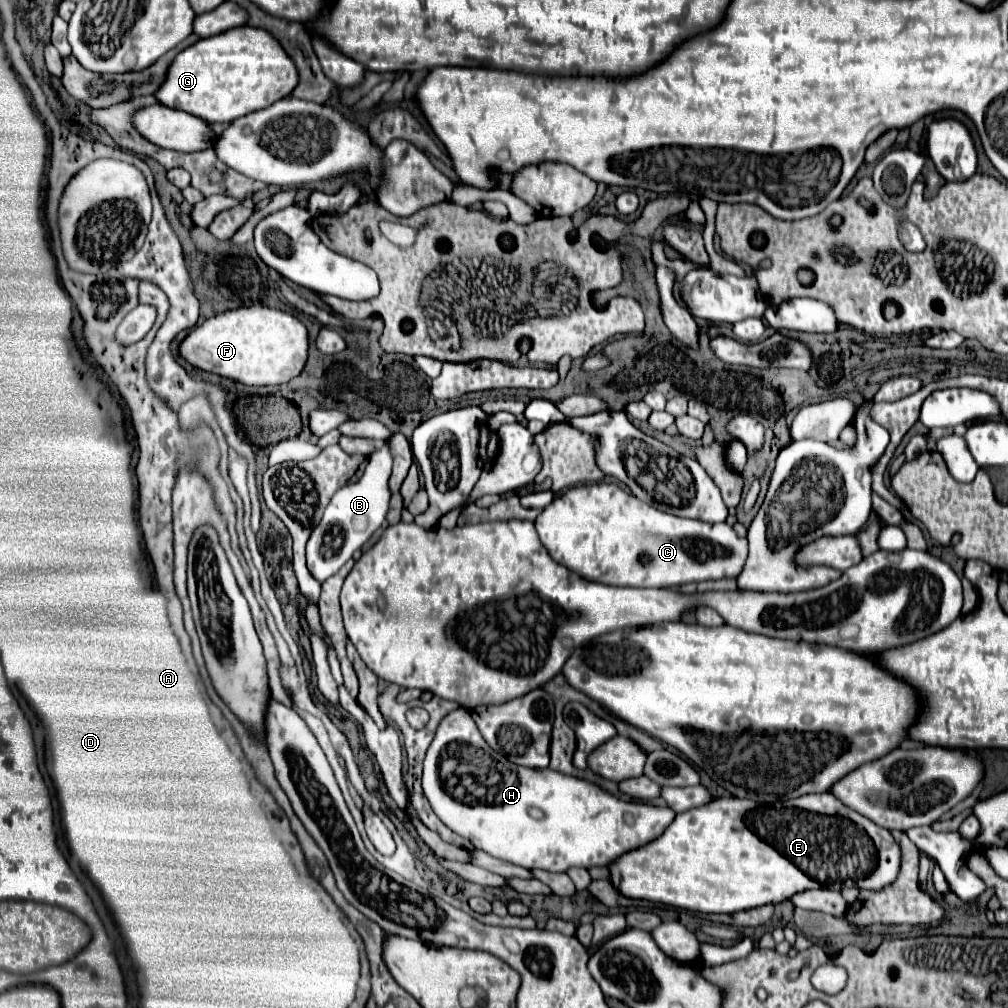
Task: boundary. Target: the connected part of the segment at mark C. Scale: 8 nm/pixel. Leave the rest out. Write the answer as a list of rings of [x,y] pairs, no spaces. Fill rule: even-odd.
[[[615,483],[571,487],[539,513],[535,527],[543,547],[557,563],[589,581],[617,587],[677,587],[693,581],[737,577],[747,557],[747,539],[737,537],[727,523],[709,525],[663,513]]]

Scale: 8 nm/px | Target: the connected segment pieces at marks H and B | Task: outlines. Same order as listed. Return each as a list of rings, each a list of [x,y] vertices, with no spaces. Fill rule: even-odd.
[[[465,707],[449,713],[437,727],[425,757],[423,791],[451,831],[469,839],[475,849],[525,869],[607,867],[623,853],[657,839],[677,815],[669,807],[625,803],[585,779],[553,769],[513,765],[489,749]],[[531,807],[541,809],[543,817],[531,817]]]
[[[385,441],[371,457],[363,477],[357,483],[349,483],[341,487],[333,499],[329,501],[321,523],[313,529],[307,541],[307,569],[317,581],[325,581],[335,575],[353,553],[369,541],[369,537],[383,525],[385,513],[389,509],[389,475],[393,467],[393,453],[389,441]]]

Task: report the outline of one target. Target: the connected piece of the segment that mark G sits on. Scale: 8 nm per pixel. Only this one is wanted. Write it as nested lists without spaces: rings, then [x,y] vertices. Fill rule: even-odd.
[[[241,25],[219,35],[199,39],[191,47],[183,49],[167,69],[165,83],[155,91],[155,99],[171,109],[181,109],[209,123],[231,123],[233,119],[271,105],[283,99],[297,85],[297,69],[277,41],[263,29]]]

